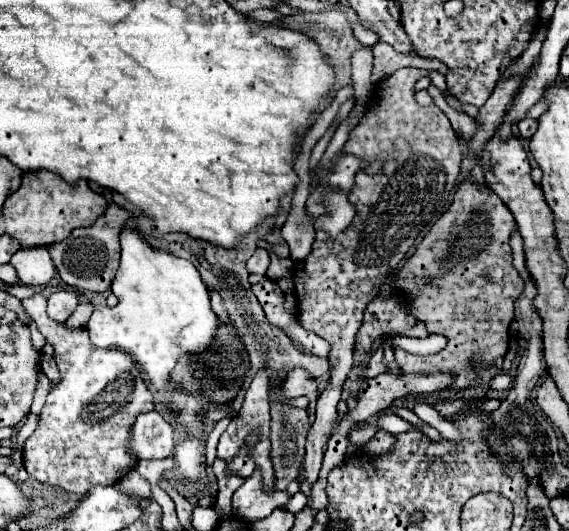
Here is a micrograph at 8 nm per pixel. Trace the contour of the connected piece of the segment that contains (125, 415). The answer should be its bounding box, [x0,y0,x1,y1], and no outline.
[23,294,155,496]

